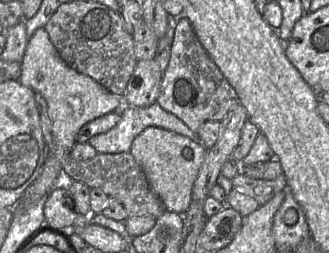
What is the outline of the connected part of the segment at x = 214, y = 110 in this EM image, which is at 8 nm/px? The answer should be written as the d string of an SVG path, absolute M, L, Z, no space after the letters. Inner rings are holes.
M185 17L178 19L170 60L163 72L156 103L197 133L199 127L206 121L221 122L230 108L238 102L236 91L201 45L189 19Z

